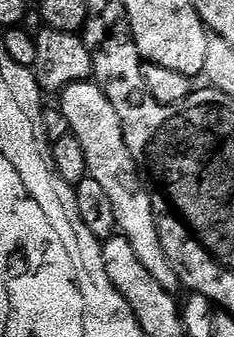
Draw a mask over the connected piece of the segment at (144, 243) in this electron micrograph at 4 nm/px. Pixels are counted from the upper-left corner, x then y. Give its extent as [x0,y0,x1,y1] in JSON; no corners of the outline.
[57,80,181,294]

